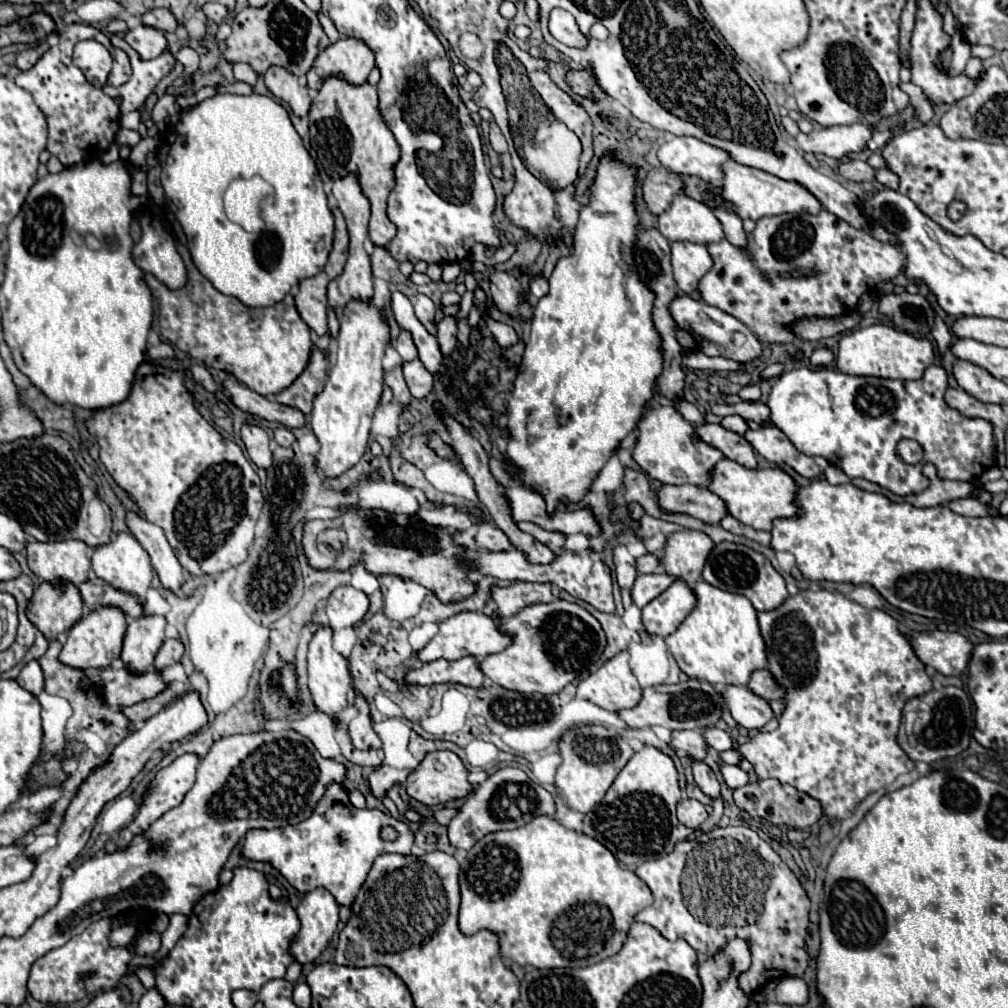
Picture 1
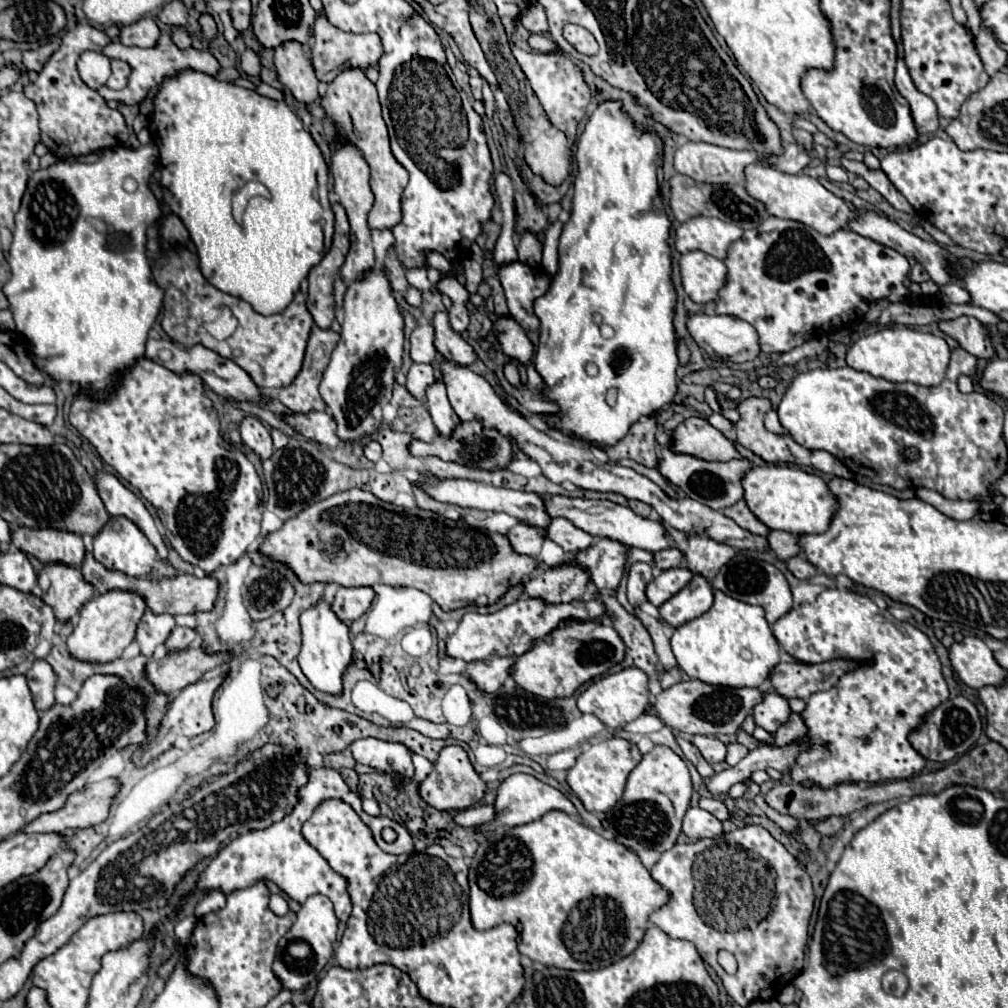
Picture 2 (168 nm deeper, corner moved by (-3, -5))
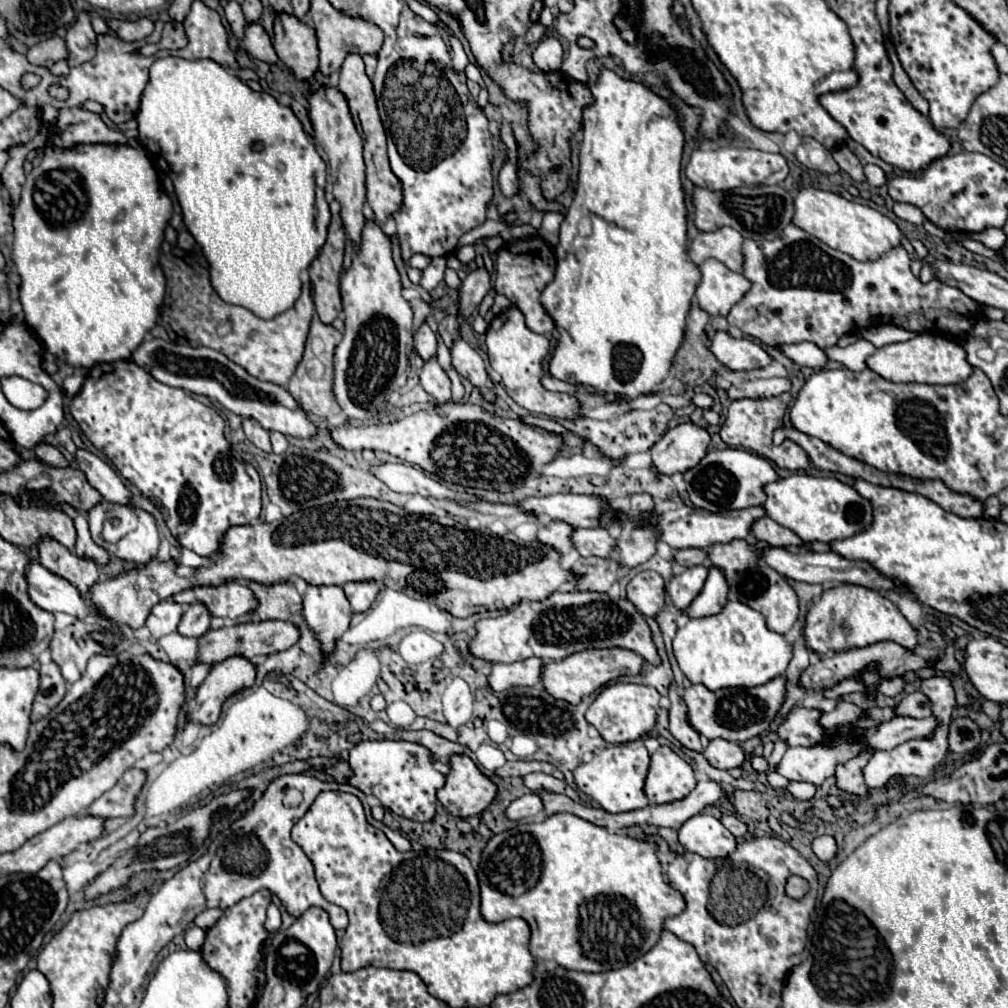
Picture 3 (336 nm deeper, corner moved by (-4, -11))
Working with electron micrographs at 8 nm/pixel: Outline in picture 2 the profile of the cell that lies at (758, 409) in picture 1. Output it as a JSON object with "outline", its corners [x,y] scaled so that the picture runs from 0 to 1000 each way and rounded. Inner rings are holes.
{"outline":[[[763,407],[763,409],[759,411],[759,425],[761,425],[763,429],[769,429],[769,431],[779,431],[777,423],[775,423],[773,417],[771,417],[771,409],[769,409],[769,407]]]}

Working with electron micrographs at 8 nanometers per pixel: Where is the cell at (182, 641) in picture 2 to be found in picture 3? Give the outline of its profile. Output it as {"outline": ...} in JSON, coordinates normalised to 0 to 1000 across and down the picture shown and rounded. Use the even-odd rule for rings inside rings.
{"outline":[[[192,597],[188,601],[185,601],[177,627],[183,631],[194,631],[198,633],[200,629],[204,629],[206,621],[208,621],[208,605],[200,599],[200,597]]]}

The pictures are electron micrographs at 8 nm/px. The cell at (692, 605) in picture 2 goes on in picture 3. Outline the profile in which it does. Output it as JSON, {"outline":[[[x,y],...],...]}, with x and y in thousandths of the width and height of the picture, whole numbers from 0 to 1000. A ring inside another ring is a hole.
{"outline":[[[704,562],[704,569],[702,569],[702,575],[700,575],[696,587],[690,591],[688,599],[685,599],[685,603],[681,603],[683,611],[694,613],[694,611],[712,609],[722,595],[722,585],[724,583],[722,583],[718,567],[710,562]]]}

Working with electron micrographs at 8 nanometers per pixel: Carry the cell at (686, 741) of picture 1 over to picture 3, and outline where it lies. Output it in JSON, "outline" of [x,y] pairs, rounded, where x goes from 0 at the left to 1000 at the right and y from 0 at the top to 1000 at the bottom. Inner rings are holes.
{"outline":[[[718,732],[706,734],[704,740],[698,744],[698,748],[704,754],[704,758],[714,764],[732,762],[740,754],[740,746],[734,742],[734,738],[718,734]]]}

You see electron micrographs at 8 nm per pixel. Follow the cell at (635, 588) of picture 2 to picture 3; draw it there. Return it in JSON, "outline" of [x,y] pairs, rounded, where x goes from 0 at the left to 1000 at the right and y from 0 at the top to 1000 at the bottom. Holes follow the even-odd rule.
{"outline":[[[643,565],[631,569],[623,579],[623,595],[645,613],[651,613],[661,599],[661,577],[655,569]]]}

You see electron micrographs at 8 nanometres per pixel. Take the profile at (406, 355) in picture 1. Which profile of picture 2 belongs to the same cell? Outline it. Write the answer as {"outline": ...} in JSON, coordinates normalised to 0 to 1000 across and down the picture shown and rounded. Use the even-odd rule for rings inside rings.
{"outline":[[[422,321],[422,323],[414,323],[408,329],[408,357],[410,359],[422,359],[428,361],[434,353],[434,347],[430,343],[430,323]]]}

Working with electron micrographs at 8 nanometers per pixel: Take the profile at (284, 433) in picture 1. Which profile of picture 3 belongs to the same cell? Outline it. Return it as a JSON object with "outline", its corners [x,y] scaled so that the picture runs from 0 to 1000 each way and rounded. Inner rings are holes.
{"outline":[[[268,429],[268,435],[270,435],[270,448],[272,450],[280,450],[286,444],[286,435],[282,431]]]}

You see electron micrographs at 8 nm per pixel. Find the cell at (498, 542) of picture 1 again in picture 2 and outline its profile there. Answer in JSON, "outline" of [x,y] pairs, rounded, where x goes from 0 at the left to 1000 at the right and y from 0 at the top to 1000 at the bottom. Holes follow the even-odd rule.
{"outline":[[[513,520],[509,522],[503,530],[501,530],[507,538],[507,544],[513,550],[523,550],[527,554],[535,554],[537,548],[537,540],[541,536],[541,526],[539,524],[529,524],[529,522],[521,522],[521,520]]]}

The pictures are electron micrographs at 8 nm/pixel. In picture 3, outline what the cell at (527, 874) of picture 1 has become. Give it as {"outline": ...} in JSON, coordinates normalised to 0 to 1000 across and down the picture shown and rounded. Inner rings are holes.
{"outline":[[[563,806],[548,808],[540,815],[512,817],[488,829],[478,845],[474,873],[478,909],[484,915],[498,915],[510,909],[520,911],[528,923],[526,944],[530,950],[550,952],[562,962],[601,964],[629,954],[655,933],[659,913],[681,901],[677,887],[657,867],[653,837],[607,827]]]}

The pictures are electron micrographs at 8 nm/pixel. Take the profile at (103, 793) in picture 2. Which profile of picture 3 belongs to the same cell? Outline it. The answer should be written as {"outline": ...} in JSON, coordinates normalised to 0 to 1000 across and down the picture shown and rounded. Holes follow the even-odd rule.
{"outline":[[[129,762],[117,774],[117,778],[103,786],[83,808],[93,808],[101,812],[117,812],[117,810],[131,810],[133,796],[145,776],[145,766],[139,762]]]}

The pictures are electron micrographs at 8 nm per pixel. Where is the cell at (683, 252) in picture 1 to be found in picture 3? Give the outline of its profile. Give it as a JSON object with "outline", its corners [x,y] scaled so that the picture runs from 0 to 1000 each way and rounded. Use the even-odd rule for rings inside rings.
{"outline":[[[700,258],[694,264],[694,270],[696,278],[690,286],[690,298],[694,306],[706,313],[722,313],[726,304],[744,288],[744,278],[722,268],[712,258]]]}

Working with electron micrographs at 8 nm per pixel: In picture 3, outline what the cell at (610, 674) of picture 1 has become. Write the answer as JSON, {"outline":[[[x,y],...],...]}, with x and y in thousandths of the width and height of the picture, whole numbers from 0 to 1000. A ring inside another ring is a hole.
{"outline":[[[613,677],[613,679],[601,681],[593,688],[593,692],[585,698],[581,706],[581,714],[587,720],[591,720],[591,724],[601,736],[619,738],[619,736],[627,736],[649,726],[651,710],[653,710],[653,696],[655,696],[655,688],[651,683]]]}

